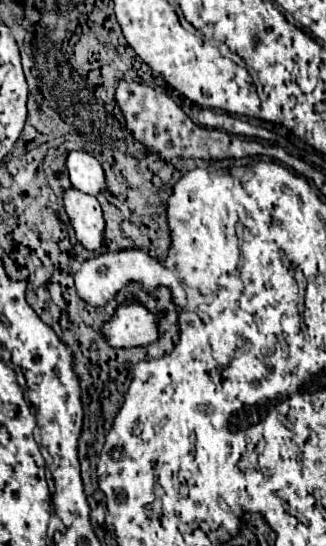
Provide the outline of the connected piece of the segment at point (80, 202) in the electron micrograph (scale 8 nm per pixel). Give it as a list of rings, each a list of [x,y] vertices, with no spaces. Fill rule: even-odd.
[[[69,187],[63,191],[63,203],[71,219],[71,227],[75,229],[77,241],[91,251],[99,249],[105,221],[97,199],[93,195],[87,195],[87,193],[81,193],[79,189]]]

